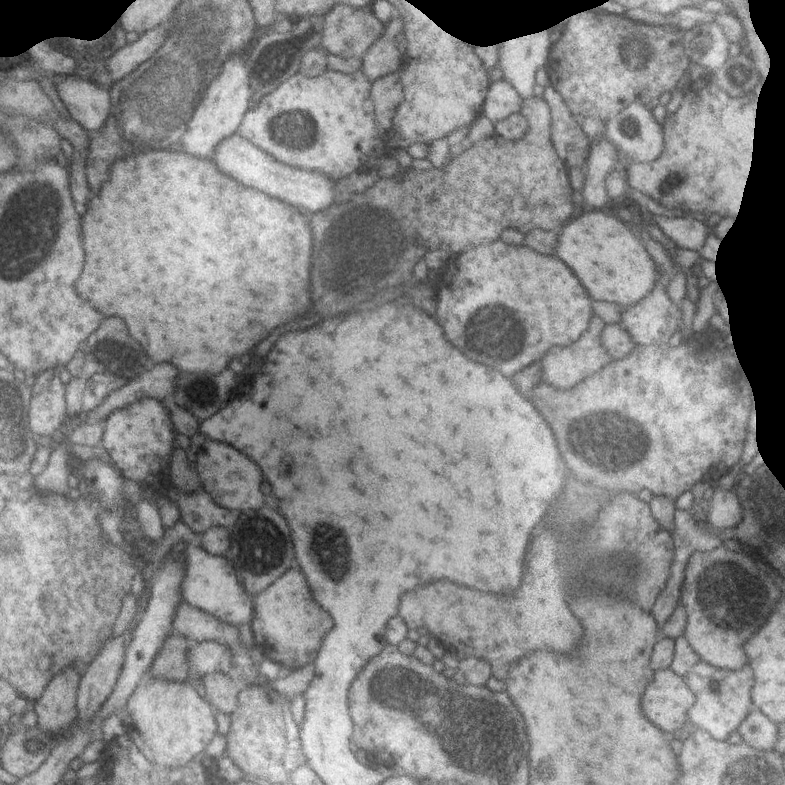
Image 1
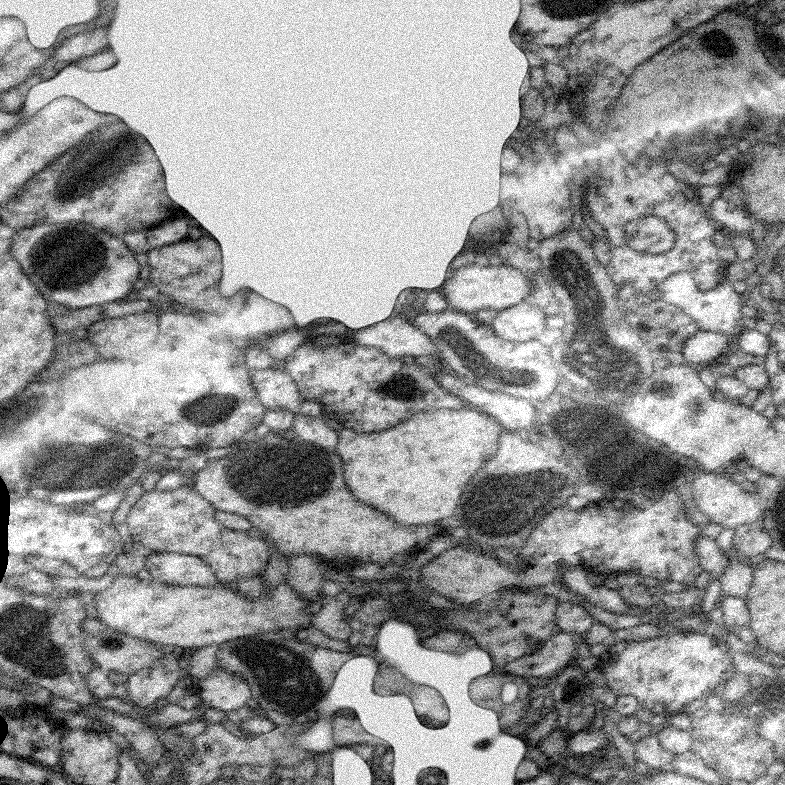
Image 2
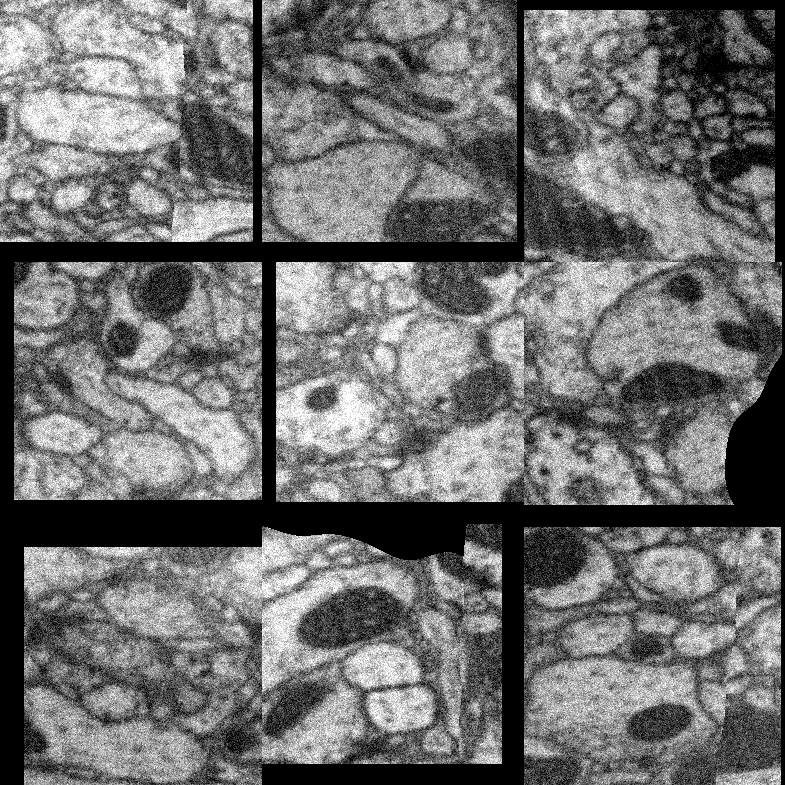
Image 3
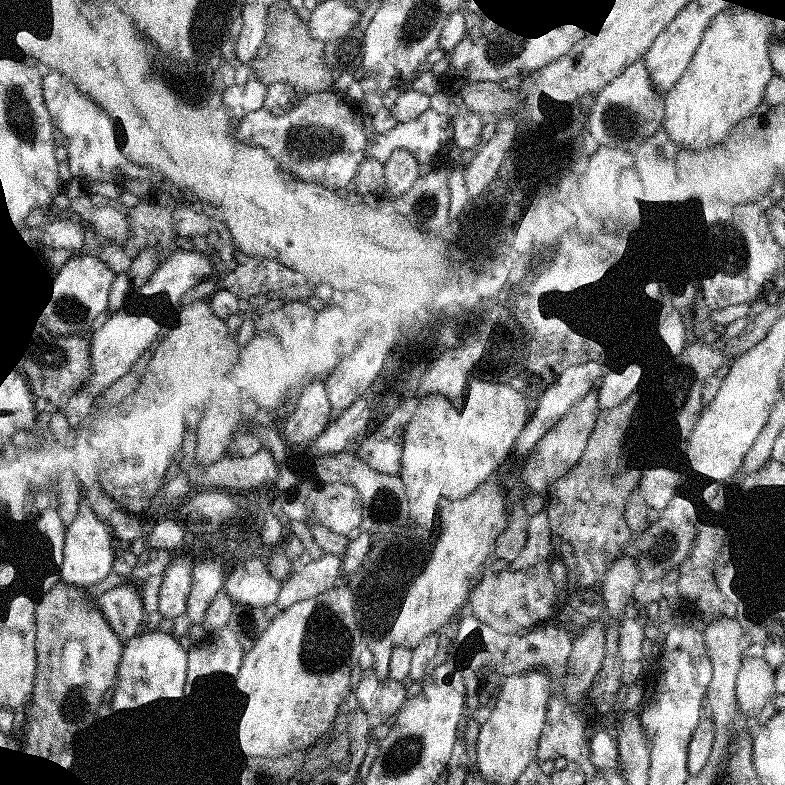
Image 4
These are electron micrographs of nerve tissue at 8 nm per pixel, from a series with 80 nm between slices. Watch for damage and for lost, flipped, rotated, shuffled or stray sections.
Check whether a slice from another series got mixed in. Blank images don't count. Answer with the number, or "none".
1

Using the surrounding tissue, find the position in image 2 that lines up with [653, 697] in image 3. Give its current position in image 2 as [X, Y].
[196, 383]

